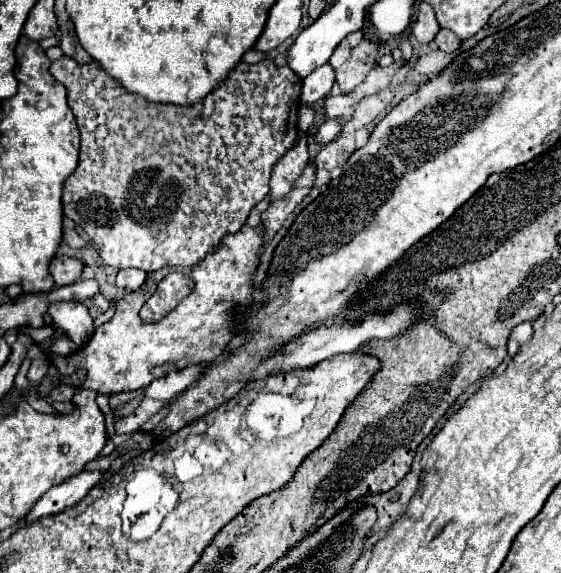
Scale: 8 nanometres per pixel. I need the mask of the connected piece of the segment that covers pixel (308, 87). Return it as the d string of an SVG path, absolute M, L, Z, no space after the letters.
M326 63L312 71L304 81L302 81L302 95L300 95L300 105L316 105L320 99L328 95L328 91L334 85L334 69Z

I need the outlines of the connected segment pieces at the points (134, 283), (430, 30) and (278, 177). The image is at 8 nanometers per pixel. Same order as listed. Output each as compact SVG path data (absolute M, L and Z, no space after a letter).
M122 269L116 275L116 287L118 289L134 291L136 287L142 287L144 279L146 279L146 273L144 271L138 271L138 269Z
M420 3L420 5L418 5L416 19L414 19L414 23L412 23L412 35L414 35L422 45L428 45L430 41L434 41L438 29L440 29L440 27L438 27L438 23L436 23L436 17L434 17L432 7L428 7L428 3Z
M298 129L298 139L296 145L292 149L288 149L278 163L272 167L272 177L270 177L270 195L272 201L286 197L286 193L290 191L290 183L298 177L300 169L306 167L308 163L308 147L306 147L306 135L302 135L302 131Z

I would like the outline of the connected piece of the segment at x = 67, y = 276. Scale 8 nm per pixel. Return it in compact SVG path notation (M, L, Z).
M60 255L60 257L54 257L54 261L50 263L50 273L54 277L54 283L58 287L62 285L70 285L70 283L76 283L80 279L80 273L82 273L82 263L74 257L66 257L66 255Z

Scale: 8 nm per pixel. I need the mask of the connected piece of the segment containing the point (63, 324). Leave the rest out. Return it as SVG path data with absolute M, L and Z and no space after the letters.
M58 301L48 305L48 313L56 327L60 327L78 347L84 347L94 333L92 317L80 301Z

